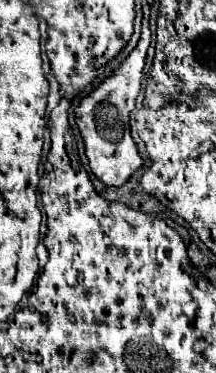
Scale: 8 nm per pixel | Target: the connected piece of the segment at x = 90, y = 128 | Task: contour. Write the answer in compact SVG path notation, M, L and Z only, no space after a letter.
M144 18L142 24L142 36L138 46L130 52L130 56L116 68L118 74L108 76L92 94L88 94L80 106L76 108L76 124L80 128L80 134L84 138L86 156L90 160L90 170L94 176L104 182L106 186L122 186L130 180L130 176L142 168L144 160L130 136L130 112L134 110L134 100L140 92L142 82L142 70L146 62L146 50L148 50L148 18Z

